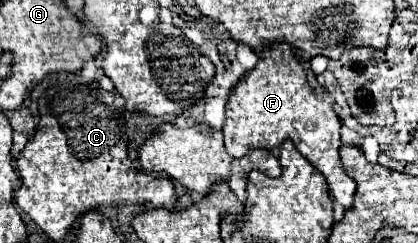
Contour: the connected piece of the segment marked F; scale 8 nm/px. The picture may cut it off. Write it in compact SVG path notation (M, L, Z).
M272 51L262 57L258 67L246 73L246 77L232 89L232 99L226 103L222 133L228 155L234 155L236 159L244 157L252 149L272 151L290 139L296 149L326 177L334 201L344 209L352 207L356 183L344 173L340 163L340 119L334 113L330 99L322 97L322 89L314 73L308 83L306 69L300 65L294 51Z

